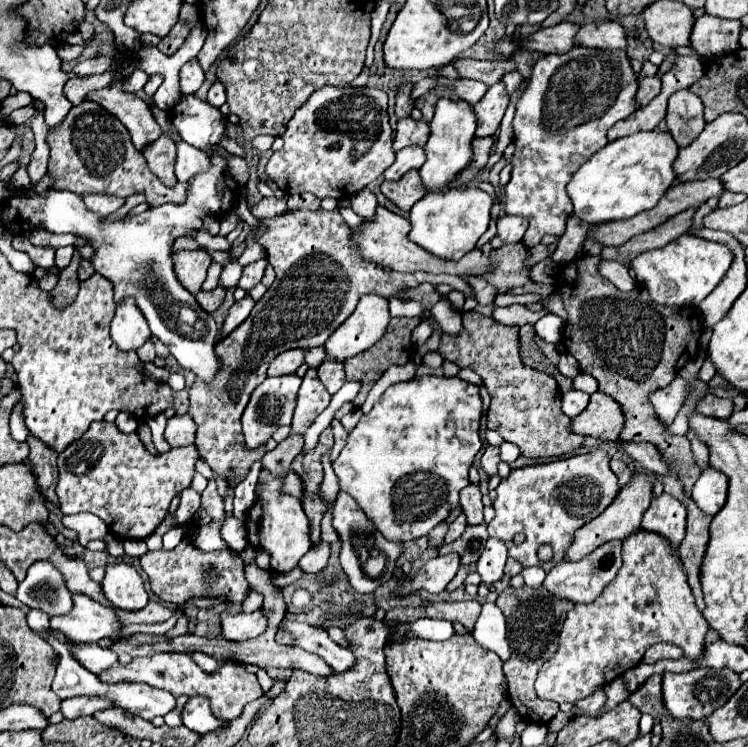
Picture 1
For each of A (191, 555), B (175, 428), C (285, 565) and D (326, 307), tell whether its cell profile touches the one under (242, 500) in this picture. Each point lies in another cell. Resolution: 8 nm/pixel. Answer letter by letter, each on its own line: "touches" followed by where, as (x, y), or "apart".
A: apart
B: apart
C: touches (250, 508)
D: touches (248, 471)

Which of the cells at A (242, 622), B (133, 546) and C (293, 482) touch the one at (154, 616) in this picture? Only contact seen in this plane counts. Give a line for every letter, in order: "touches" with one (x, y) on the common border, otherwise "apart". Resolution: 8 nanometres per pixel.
A: apart
B: apart
C: apart

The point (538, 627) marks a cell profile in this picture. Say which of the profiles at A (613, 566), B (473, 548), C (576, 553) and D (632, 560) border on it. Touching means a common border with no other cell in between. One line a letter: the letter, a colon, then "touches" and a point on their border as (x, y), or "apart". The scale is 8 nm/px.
A: touches (556, 595)
B: apart
C: apart
D: touches (548, 659)

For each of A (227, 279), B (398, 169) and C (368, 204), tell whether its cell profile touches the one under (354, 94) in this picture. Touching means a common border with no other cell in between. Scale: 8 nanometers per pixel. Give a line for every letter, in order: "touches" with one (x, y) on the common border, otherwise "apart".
A: apart
B: touches (391, 164)
C: touches (358, 192)

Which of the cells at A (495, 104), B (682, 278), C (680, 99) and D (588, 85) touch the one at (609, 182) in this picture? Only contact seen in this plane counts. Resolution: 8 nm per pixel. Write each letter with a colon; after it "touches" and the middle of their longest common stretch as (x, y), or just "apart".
A: apart
B: apart
C: touches (673, 138)
D: touches (574, 174)

